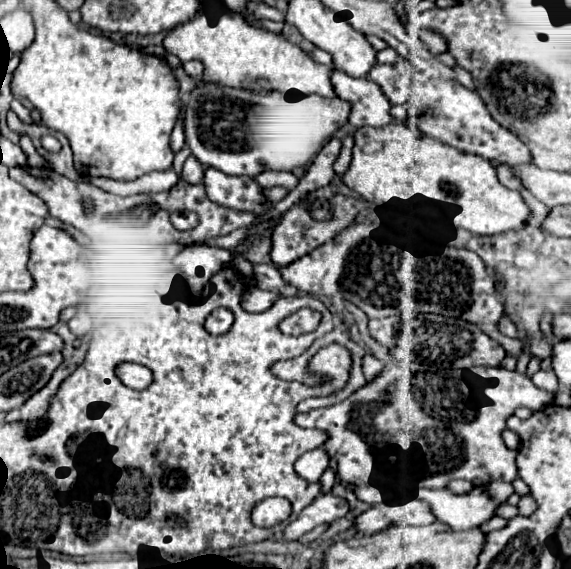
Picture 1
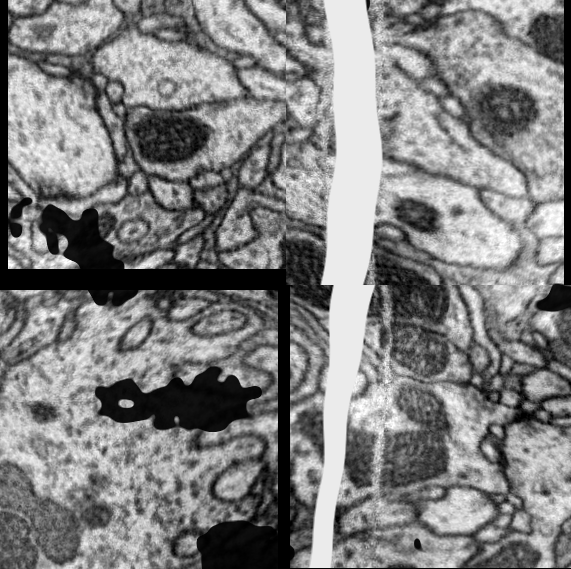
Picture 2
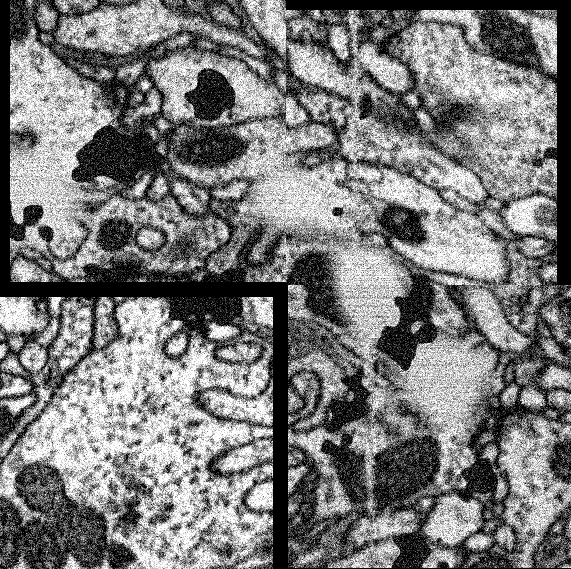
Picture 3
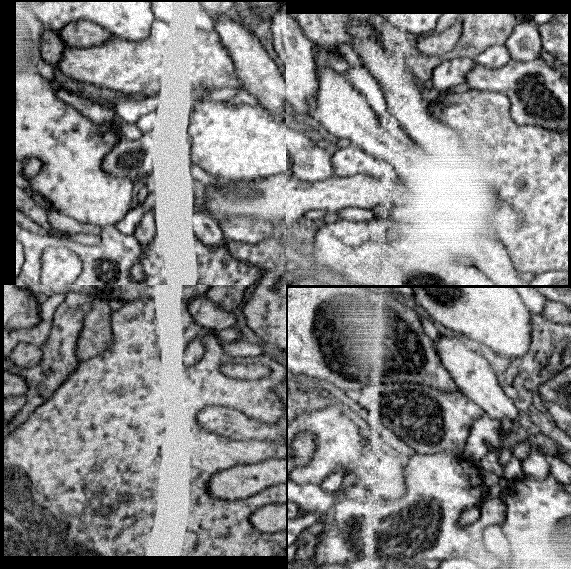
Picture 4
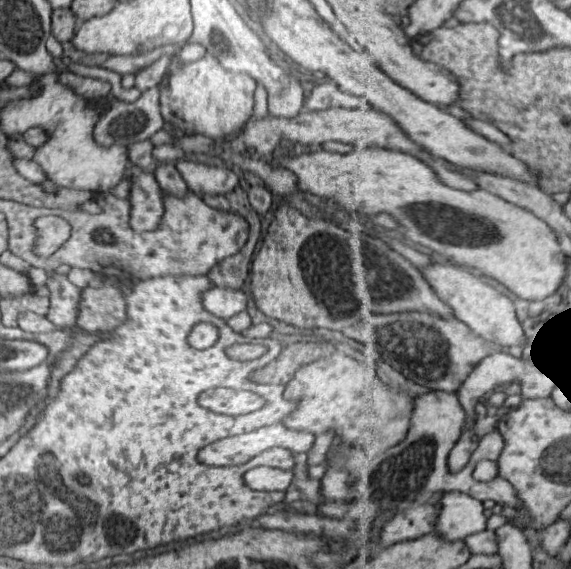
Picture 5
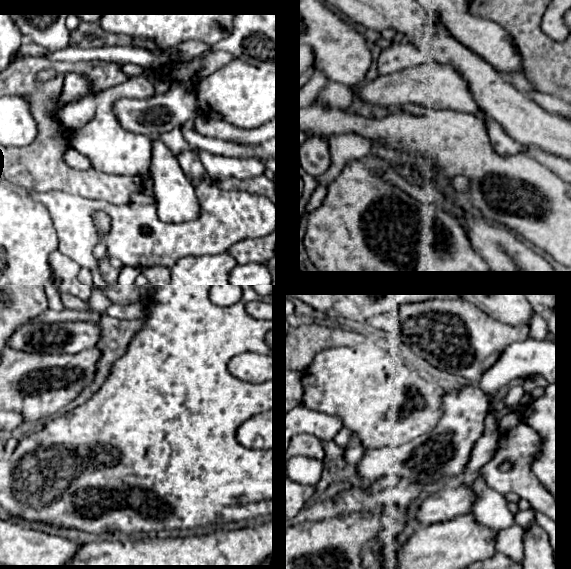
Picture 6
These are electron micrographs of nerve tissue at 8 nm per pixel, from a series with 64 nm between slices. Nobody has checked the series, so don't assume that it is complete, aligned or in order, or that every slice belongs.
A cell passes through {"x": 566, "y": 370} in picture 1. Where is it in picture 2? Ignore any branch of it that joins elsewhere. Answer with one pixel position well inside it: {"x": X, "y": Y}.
{"x": 542, "y": 384}

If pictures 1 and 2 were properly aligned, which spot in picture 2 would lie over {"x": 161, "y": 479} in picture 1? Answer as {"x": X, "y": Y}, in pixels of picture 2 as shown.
{"x": 84, "y": 515}

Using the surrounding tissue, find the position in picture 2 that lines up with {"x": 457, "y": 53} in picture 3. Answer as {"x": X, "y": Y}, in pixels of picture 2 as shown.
{"x": 503, "y": 44}

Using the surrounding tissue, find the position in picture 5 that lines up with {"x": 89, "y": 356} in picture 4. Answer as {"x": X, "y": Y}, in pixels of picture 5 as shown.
{"x": 101, "y": 330}

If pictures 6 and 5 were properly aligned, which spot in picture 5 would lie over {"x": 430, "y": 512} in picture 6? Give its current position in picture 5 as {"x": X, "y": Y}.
{"x": 405, "y": 527}

